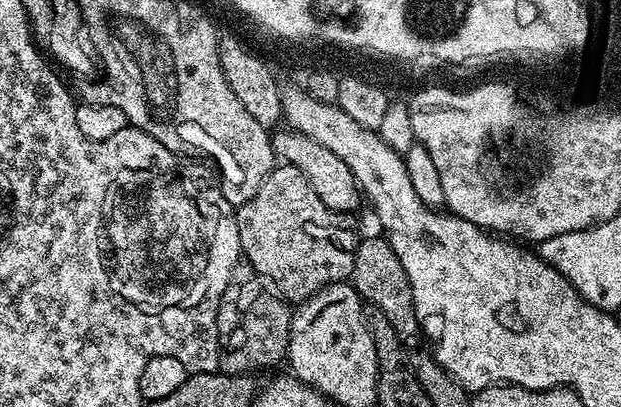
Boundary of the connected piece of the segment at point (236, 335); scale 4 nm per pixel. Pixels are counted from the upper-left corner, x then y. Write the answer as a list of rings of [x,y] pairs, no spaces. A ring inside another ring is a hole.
[[[248,264],[238,265],[235,278],[223,292],[217,309],[217,340],[221,343],[220,369],[226,374],[252,375],[253,370],[265,370],[276,362],[284,363],[289,352],[291,332],[290,303],[276,293],[260,294],[253,281],[259,275]]]

